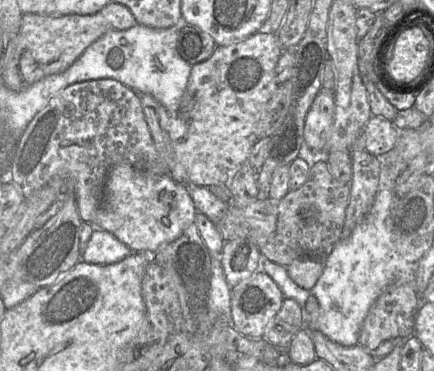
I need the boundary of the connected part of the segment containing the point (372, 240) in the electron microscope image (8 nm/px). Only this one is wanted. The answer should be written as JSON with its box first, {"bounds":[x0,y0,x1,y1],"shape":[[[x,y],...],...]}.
{"bounds":[261,162,417,347],"shape":[[[382,162],[379,185],[371,210],[365,219],[355,227],[347,238],[341,239],[331,254],[324,259],[324,270],[315,286],[306,290],[299,287],[289,276],[286,267],[276,264],[262,257],[261,269],[272,278],[283,293],[284,298],[294,299],[302,309],[309,296],[313,295],[318,299],[320,315],[317,321],[317,329],[331,341],[345,347],[352,347],[358,344],[359,333],[365,317],[367,316],[375,300],[396,281],[413,281],[415,266],[417,263],[408,262],[397,250],[393,229],[392,209],[397,197],[394,192],[396,179],[408,167],[405,162]]]}

